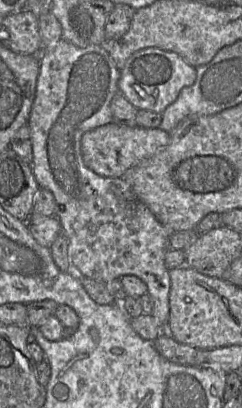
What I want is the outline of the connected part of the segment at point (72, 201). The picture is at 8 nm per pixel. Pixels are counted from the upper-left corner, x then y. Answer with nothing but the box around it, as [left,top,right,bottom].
[27,38,172,332]

